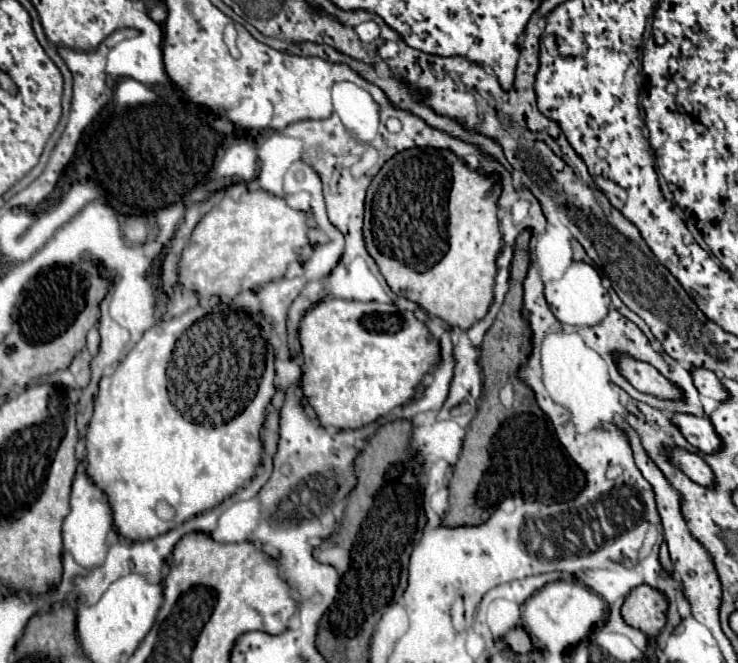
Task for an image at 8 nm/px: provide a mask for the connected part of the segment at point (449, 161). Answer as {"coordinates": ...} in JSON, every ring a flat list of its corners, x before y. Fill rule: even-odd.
{"coordinates":[[407,149,389,159,367,189,363,239,391,291,417,303,451,329,469,329,475,321,483,319,493,301,495,259,501,251,497,221,499,193,501,189,495,175,485,177,443,149]]}

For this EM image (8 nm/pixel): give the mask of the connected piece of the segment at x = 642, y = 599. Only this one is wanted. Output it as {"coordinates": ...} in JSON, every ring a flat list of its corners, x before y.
{"coordinates":[[649,585,635,587,621,605,623,621,629,627,641,629,649,637,649,641,653,641,665,625,665,611,665,597,659,591,649,589]]}

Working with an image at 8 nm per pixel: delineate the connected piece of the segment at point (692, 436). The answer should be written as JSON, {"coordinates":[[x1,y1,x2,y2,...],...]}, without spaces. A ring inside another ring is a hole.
{"coordinates":[[673,413,671,421,683,433,683,437,703,453,715,453,721,449,721,441,717,441,717,433,713,433,713,425,709,425,707,417,695,417,689,413]]}

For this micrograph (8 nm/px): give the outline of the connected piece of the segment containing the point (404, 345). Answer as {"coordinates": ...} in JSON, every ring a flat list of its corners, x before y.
{"coordinates":[[329,299,319,305,315,305,309,313,305,313,301,327,299,327,299,343,301,343,301,355,303,355,303,375,301,375,301,389,303,389,303,403,311,405,315,409,315,415,321,423,321,427,335,427,335,429,359,429,363,425,373,423,377,417,391,413,393,409,401,407,403,403,411,401,415,395,415,387,421,383,421,377,439,361,439,345,429,343,429,329,425,323,417,321,411,311,399,311,395,305,383,305,383,303,361,303,361,301,345,301,345,299]]}

